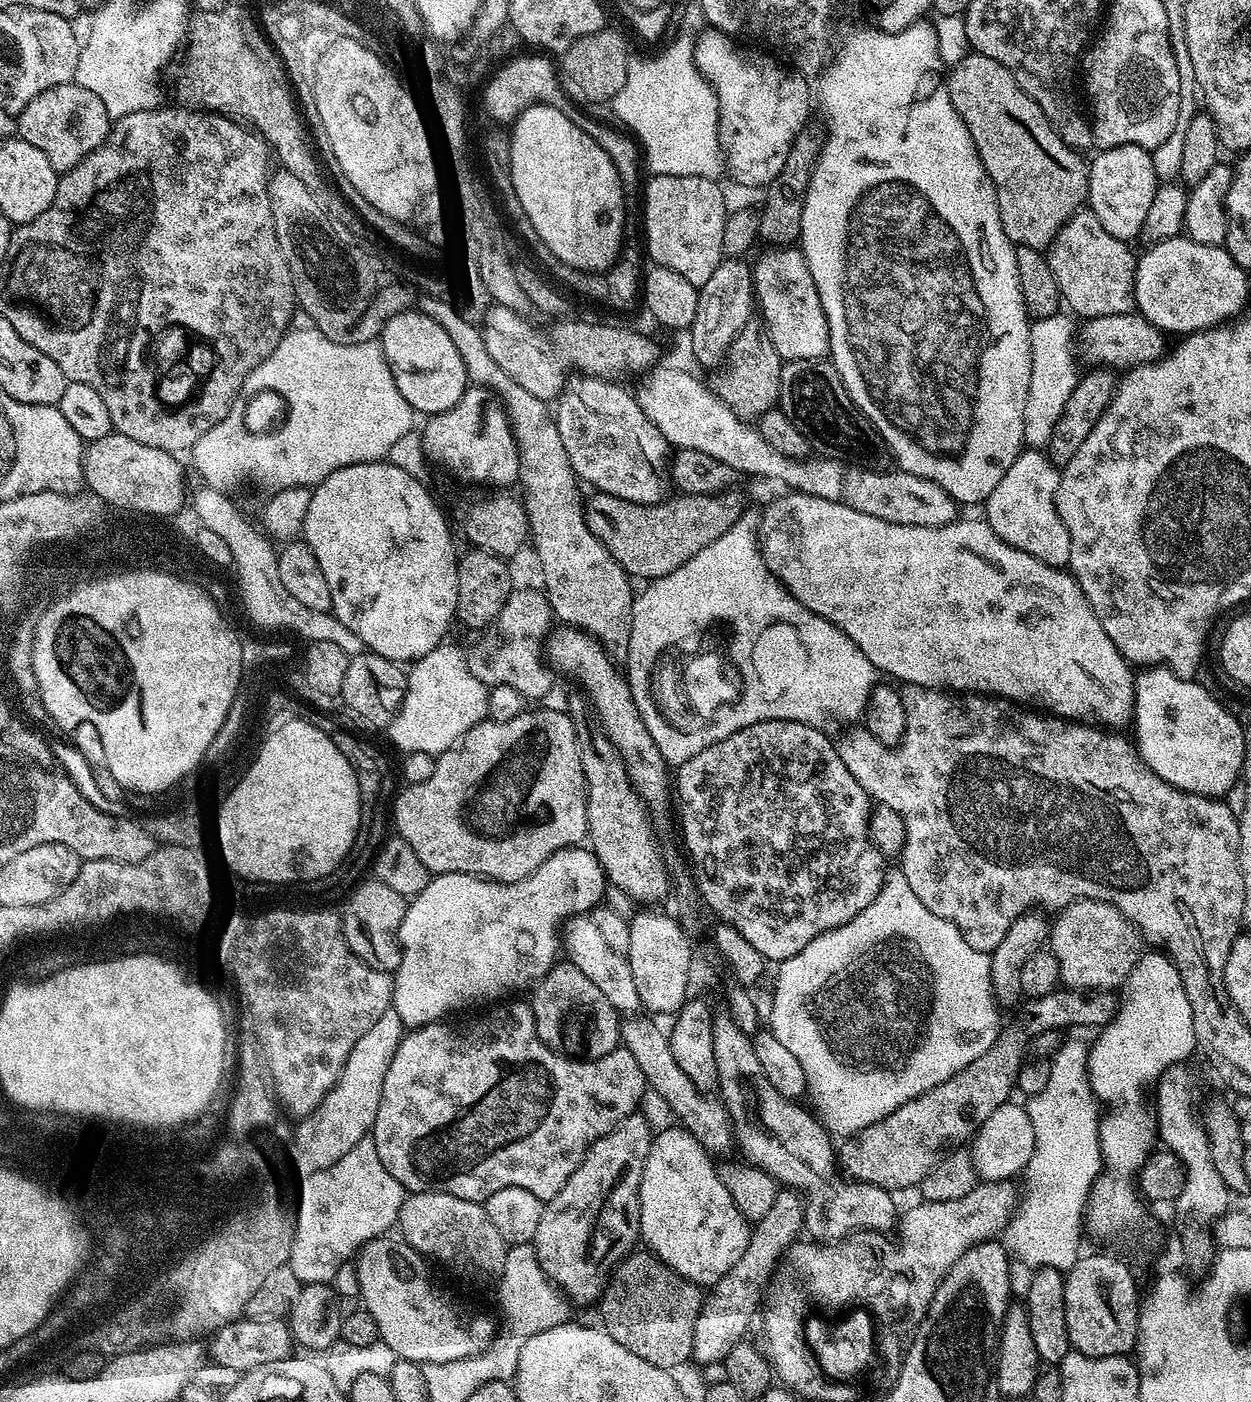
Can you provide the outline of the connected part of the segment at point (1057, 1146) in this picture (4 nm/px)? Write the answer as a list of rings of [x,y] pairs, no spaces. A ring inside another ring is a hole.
[[[1065,1039],[1057,1053],[1051,1057],[1050,1078],[1044,1090],[1029,1097],[1025,1103],[1027,1116],[1034,1126],[1035,1152],[1023,1170],[1026,1192],[1023,1191],[1018,1209],[1003,1230],[1002,1244],[1011,1255],[1016,1254],[1030,1270],[1057,1268],[1067,1272],[1077,1263],[1082,1252],[1080,1238],[1088,1195],[1103,1167],[1100,1154],[1102,1106],[1089,1084],[1088,1049],[1086,1042],[1084,1044],[1080,1040]]]

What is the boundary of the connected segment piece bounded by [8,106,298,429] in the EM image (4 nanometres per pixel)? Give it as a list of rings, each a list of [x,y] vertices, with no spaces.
[[[159,106],[154,109],[146,109],[141,112],[126,114],[124,117],[117,119],[111,125],[111,132],[100,148],[96,148],[76,167],[63,173],[59,177],[56,193],[54,194],[54,202],[50,202],[50,206],[42,214],[38,214],[38,218],[34,218],[29,224],[21,224],[15,229],[10,238],[10,246],[8,247],[8,256],[18,258],[22,264],[18,264],[18,268],[32,268],[32,270],[22,270],[20,274],[26,278],[34,278],[34,274],[44,274],[44,286],[40,288],[40,292],[34,292],[44,304],[46,308],[52,312],[52,316],[58,320],[58,326],[62,332],[66,332],[68,336],[58,340],[60,350],[48,350],[48,356],[54,358],[54,362],[58,362],[58,370],[62,370],[62,374],[73,384],[81,384],[82,386],[91,386],[93,390],[98,390],[98,395],[102,397],[102,402],[106,402],[106,410],[110,410],[110,422],[113,429],[128,428],[128,424],[132,424],[132,412],[140,412],[140,404],[144,404],[144,400],[152,400],[152,392],[148,392],[148,388],[152,388],[152,380],[160,380],[160,372],[172,372],[172,380],[180,380],[180,376],[176,376],[176,372],[188,372],[188,368],[180,368],[180,364],[188,364],[188,328],[196,328],[196,332],[200,332],[200,336],[212,336],[212,340],[216,340],[216,320],[212,320],[212,316],[208,316],[208,312],[216,312],[216,308],[240,308],[240,304],[244,304],[244,308],[252,308],[252,304],[256,304],[256,300],[280,300],[280,296],[276,296],[276,292],[280,292],[280,288],[284,288],[284,296],[288,296],[288,308],[297,311],[296,295],[294,294],[294,286],[290,278],[290,270],[286,266],[286,258],[282,258],[282,250],[278,246],[278,238],[274,234],[274,218],[270,210],[271,199],[268,197],[268,186],[270,183],[270,171],[268,172],[268,156],[270,160],[270,149],[268,143],[264,141],[263,136],[255,131],[246,130],[245,125],[231,120],[229,116],[220,116],[216,112],[201,112],[188,108],[166,108],[167,106]]]

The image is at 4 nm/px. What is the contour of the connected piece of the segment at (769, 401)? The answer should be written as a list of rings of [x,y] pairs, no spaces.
[[[750,322],[733,342],[732,349],[728,352],[728,358],[722,365],[722,371],[716,374],[721,374],[721,376],[710,380],[710,387],[740,416],[741,420],[756,422],[759,421],[762,414],[766,414],[771,408],[777,407],[781,403],[781,367],[780,355],[778,350],[774,350],[768,333],[759,323]]]

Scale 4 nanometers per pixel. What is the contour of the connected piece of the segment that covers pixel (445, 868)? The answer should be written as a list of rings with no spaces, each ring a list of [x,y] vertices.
[[[544,708],[541,712],[526,710],[518,714],[518,718],[510,718],[510,722],[494,722],[487,718],[481,720],[455,747],[436,756],[434,774],[429,780],[404,786],[396,800],[396,828],[398,836],[413,848],[414,854],[430,873],[461,872],[503,884],[525,880],[527,876],[534,874],[534,870],[538,870],[538,866],[542,866],[542,862],[546,862],[546,858],[563,848],[583,845],[588,835],[588,786],[580,765],[580,741],[576,739],[576,725],[571,715],[564,710],[555,712],[552,708]]]

